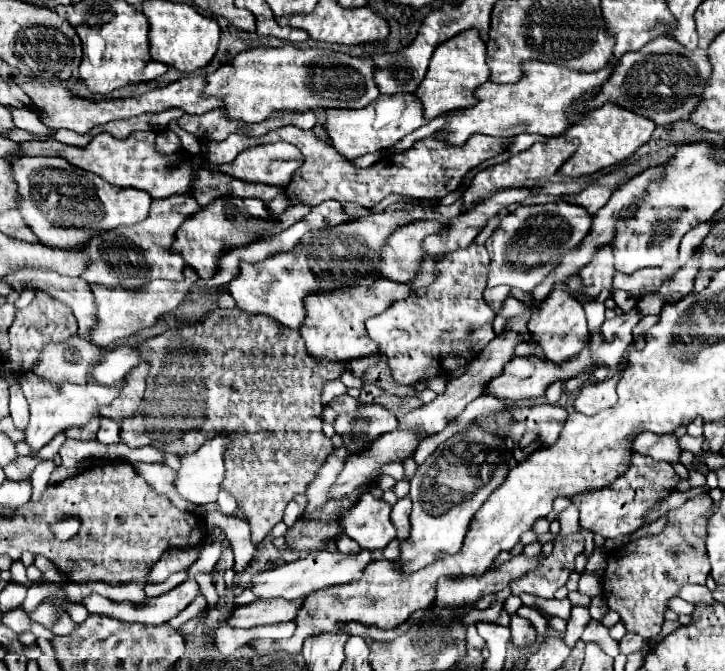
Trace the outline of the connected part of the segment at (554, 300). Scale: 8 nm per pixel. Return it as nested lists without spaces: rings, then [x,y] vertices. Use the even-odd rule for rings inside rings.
[[[560,288],[552,290],[550,296],[542,302],[540,312],[536,316],[532,316],[532,320],[528,322],[528,330],[534,334],[534,340],[538,340],[546,360],[550,360],[554,364],[562,364],[562,362],[574,358],[588,344],[588,338],[590,338],[582,302],[578,298],[574,298],[568,290],[560,290]]]

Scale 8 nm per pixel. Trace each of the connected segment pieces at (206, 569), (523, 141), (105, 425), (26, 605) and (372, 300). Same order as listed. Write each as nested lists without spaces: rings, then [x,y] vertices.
[[[224,532],[219,540],[213,544],[205,544],[200,548],[199,560],[194,562],[188,569],[188,577],[195,578],[200,573],[210,573],[218,560],[221,558],[221,546],[226,540]]]
[[[518,134],[518,136],[512,138],[512,142],[508,144],[506,150],[508,150],[512,156],[516,156],[518,152],[528,150],[534,142],[542,142],[542,140],[546,140],[546,138],[542,138],[542,136],[526,136],[526,134]]]
[[[102,418],[96,440],[102,442],[102,444],[116,444],[116,442],[120,442],[118,432],[120,432],[118,422],[114,422],[114,420],[110,420],[110,418]]]
[[[52,583],[44,585],[32,585],[27,590],[26,598],[22,604],[22,608],[32,613],[37,606],[46,598],[46,596],[60,596],[60,590]]]
[[[378,278],[372,286],[348,286],[330,292],[310,294],[306,298],[306,322],[302,326],[302,338],[306,342],[306,350],[312,356],[326,358],[330,362],[344,362],[352,358],[362,358],[378,352],[377,344],[369,344],[364,322],[370,316],[378,316],[388,310],[394,302],[404,300],[412,294],[408,284],[400,284],[388,278]]]

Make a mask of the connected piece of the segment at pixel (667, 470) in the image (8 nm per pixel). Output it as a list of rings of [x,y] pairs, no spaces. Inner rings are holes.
[[[632,456],[630,468],[618,476],[612,484],[596,490],[586,490],[572,498],[579,510],[579,524],[582,528],[600,534],[602,538],[618,538],[632,534],[642,526],[644,514],[650,506],[654,506],[660,498],[668,496],[676,486],[676,472],[668,462],[656,462],[648,456]]]

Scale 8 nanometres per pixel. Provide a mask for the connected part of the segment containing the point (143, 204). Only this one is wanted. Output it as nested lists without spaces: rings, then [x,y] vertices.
[[[92,174],[92,188],[94,188],[92,194],[102,206],[102,218],[96,224],[102,224],[104,230],[142,222],[150,212],[152,198],[148,192],[112,186],[94,174]]]

